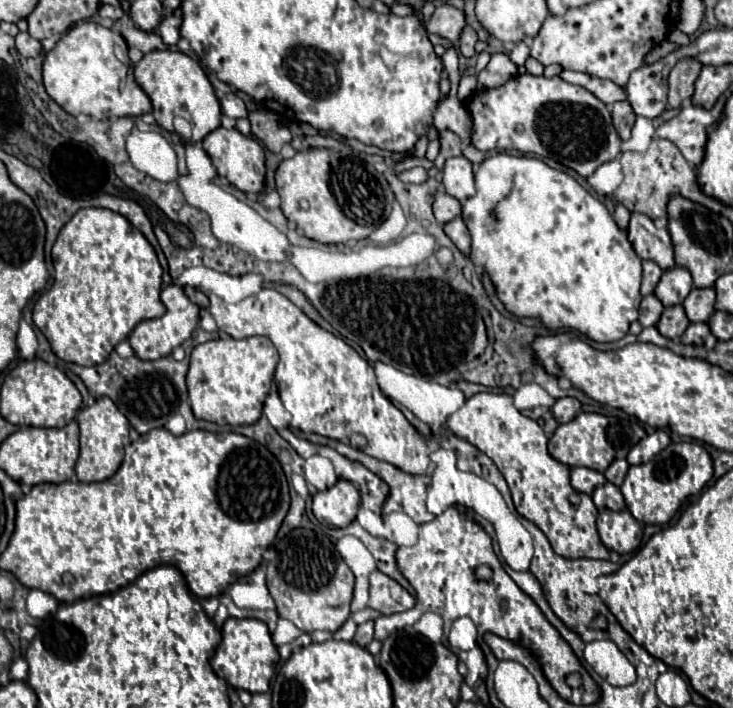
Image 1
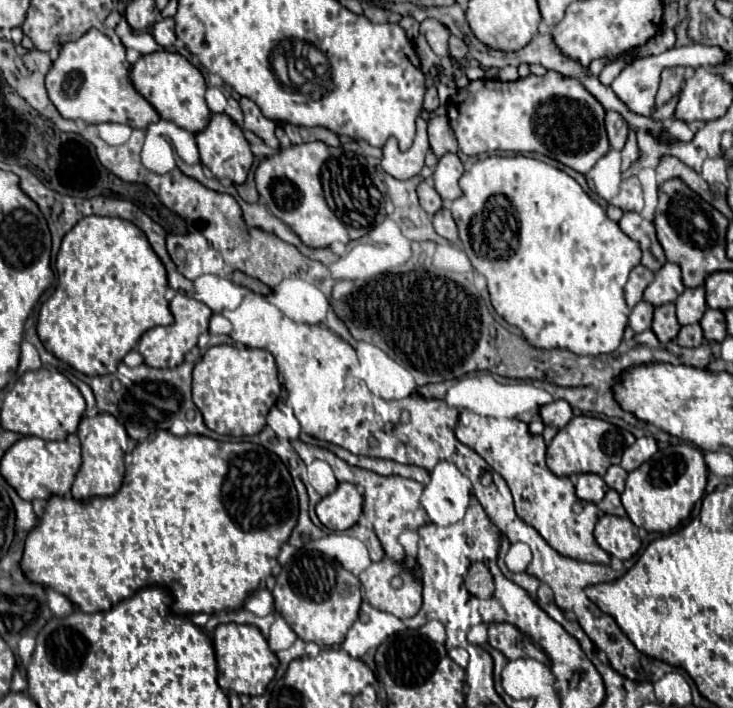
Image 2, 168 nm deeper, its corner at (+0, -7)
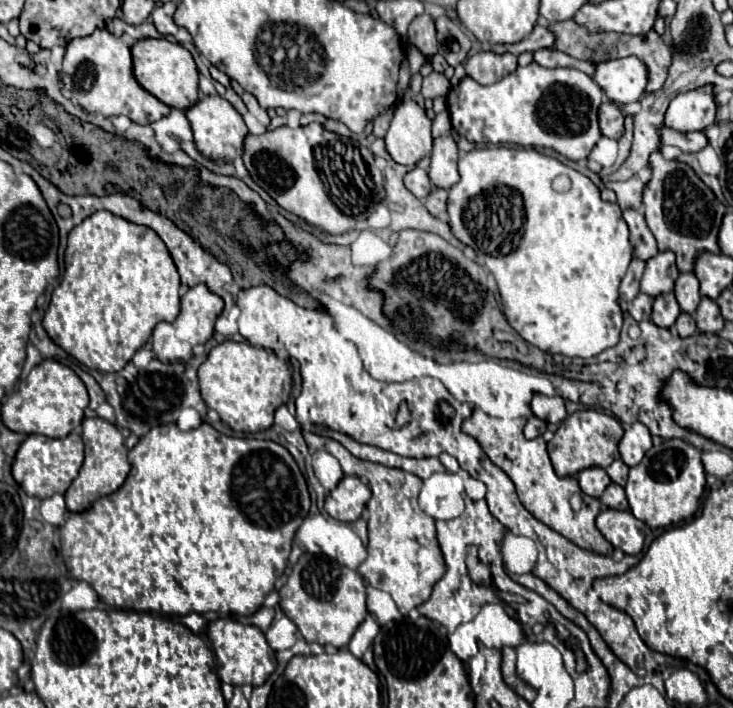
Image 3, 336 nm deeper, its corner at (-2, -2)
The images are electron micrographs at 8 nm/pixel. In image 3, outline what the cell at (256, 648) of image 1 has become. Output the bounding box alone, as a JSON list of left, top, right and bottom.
[209,618,275,686]

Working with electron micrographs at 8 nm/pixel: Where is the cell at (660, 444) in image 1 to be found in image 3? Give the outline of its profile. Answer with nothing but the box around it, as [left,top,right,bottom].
[619,422,651,466]

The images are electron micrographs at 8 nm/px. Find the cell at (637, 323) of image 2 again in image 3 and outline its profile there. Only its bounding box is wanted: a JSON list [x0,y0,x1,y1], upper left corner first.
[629,294,653,322]

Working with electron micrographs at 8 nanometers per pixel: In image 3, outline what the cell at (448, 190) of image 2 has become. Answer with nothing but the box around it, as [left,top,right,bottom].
[429,136,459,190]

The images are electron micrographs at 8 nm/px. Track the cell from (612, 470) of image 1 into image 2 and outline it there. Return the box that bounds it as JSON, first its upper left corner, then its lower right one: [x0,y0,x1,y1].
[603,465,627,493]

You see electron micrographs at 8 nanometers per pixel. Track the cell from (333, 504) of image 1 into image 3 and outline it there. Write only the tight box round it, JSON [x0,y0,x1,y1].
[325,476,371,522]

